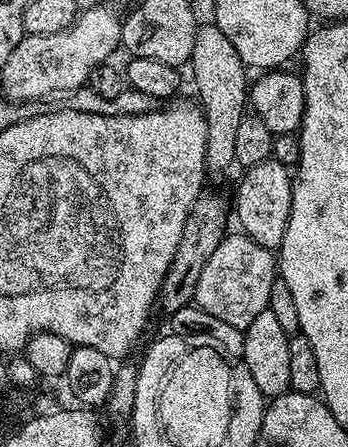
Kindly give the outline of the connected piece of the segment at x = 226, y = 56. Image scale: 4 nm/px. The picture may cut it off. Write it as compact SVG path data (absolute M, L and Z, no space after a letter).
M200 26L193 41L193 53L189 64L191 75L195 78L195 91L199 94L198 102L205 117L207 136L205 137L206 174L219 175L235 163L233 153L237 129L241 126L243 116L249 111L249 75L248 67L237 57L237 49L221 33L217 26Z

